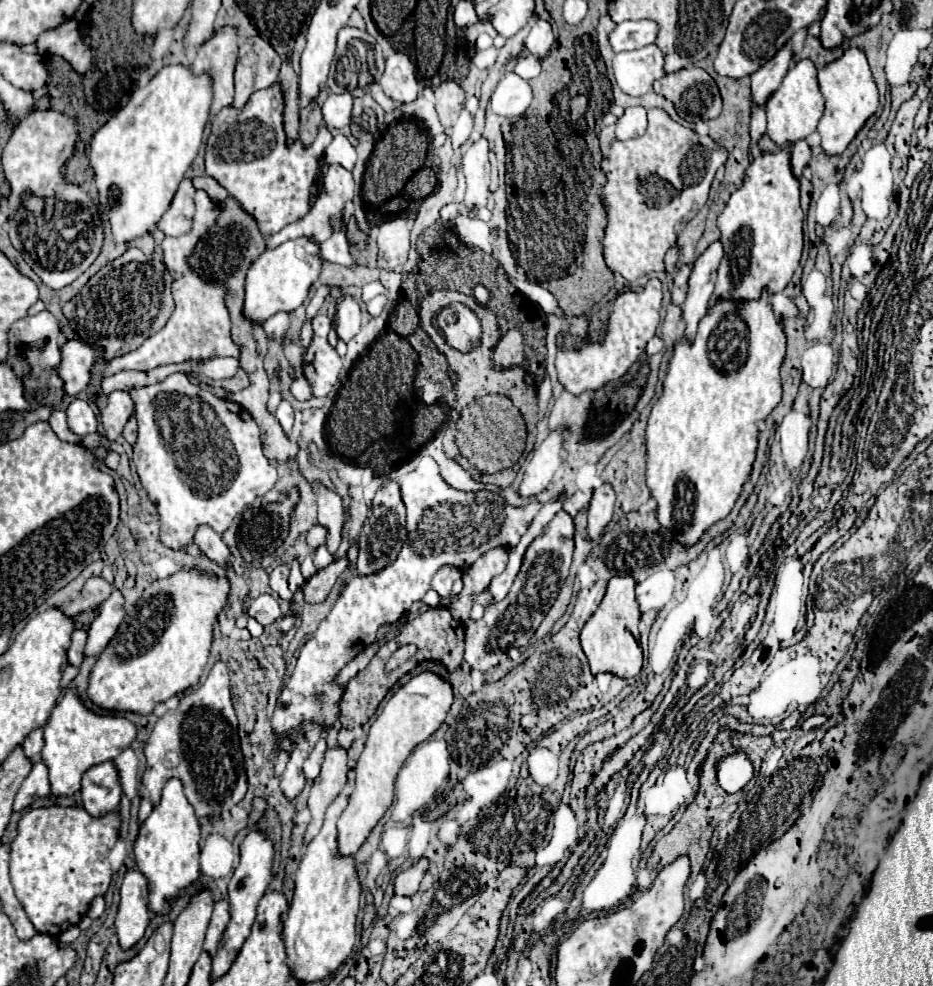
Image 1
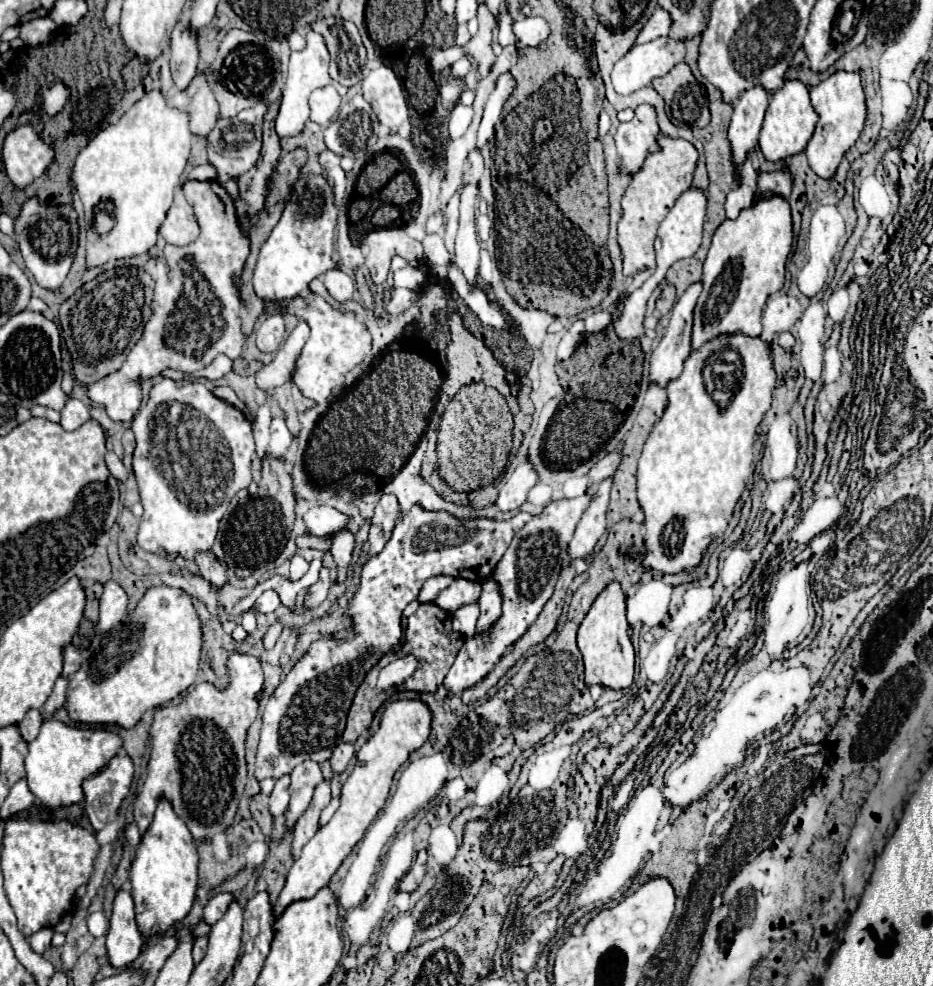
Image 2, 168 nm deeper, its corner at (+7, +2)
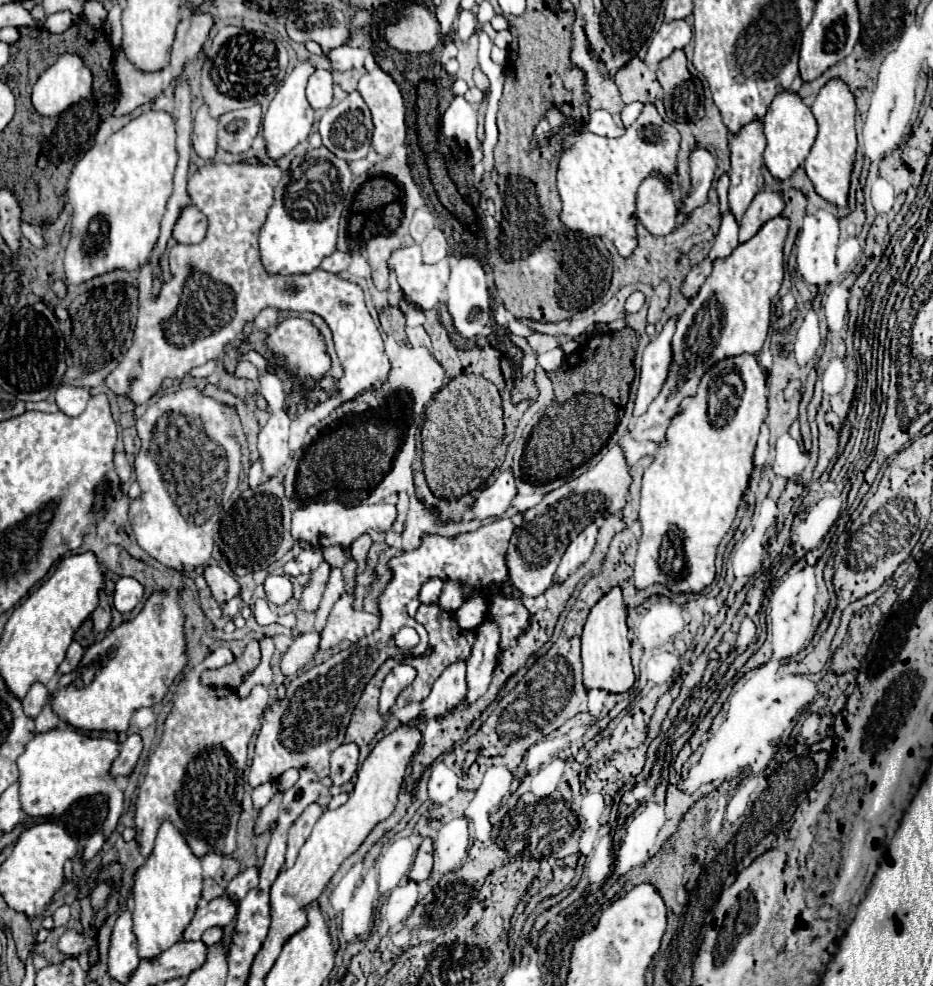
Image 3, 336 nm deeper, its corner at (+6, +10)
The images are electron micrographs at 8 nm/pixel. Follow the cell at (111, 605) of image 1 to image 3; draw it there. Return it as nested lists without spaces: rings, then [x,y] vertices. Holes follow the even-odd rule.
[[[119,578],[115,584],[115,608],[131,612],[143,598],[143,586],[135,578]]]

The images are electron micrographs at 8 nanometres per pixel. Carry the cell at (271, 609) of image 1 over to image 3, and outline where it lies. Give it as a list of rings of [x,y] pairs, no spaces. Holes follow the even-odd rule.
[[[267,576],[265,580],[265,592],[267,592],[267,600],[275,606],[283,606],[291,596],[293,596],[293,586],[289,582],[287,576]]]

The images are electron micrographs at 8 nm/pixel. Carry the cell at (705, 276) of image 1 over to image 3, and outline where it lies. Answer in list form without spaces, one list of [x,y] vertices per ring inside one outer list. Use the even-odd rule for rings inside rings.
[[[671,318],[661,334],[657,334],[645,348],[643,352],[643,362],[641,362],[641,382],[635,398],[635,410],[633,416],[641,416],[647,412],[647,406],[653,402],[653,398],[661,392],[665,376],[669,372],[669,362],[671,362],[671,338],[675,332],[675,322],[677,318]]]

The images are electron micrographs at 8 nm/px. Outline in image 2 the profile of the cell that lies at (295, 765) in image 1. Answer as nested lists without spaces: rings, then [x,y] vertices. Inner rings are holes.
[[[282,776],[282,778],[276,780],[276,786],[270,794],[270,812],[272,812],[272,816],[284,814],[286,808],[288,808],[288,800],[290,800],[288,784],[290,784],[290,776]]]

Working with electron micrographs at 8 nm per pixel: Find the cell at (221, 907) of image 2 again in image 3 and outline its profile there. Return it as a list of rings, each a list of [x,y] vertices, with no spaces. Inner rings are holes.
[[[249,866],[229,882],[227,896],[231,896],[233,900],[241,900],[257,884],[259,884],[259,866]]]

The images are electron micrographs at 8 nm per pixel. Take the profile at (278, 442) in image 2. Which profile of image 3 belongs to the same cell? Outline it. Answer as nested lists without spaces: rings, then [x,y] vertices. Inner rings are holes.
[[[281,406],[273,408],[271,418],[261,428],[257,442],[265,478],[273,478],[281,470],[281,466],[289,460],[291,450],[287,438],[289,438],[289,416]]]

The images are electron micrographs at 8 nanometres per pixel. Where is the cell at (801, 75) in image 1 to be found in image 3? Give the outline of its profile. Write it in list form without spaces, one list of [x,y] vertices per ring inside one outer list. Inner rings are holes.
[[[783,92],[779,96],[775,96],[775,100],[771,102],[767,116],[763,120],[763,134],[767,138],[767,148],[765,148],[765,166],[769,168],[771,176],[775,180],[787,180],[797,168],[803,166],[813,140],[817,136],[817,122],[811,114],[811,108],[807,104],[803,104],[803,100],[799,98],[799,94],[793,92]]]

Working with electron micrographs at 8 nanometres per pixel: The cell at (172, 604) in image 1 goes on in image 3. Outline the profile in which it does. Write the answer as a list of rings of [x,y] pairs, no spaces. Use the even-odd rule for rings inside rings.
[[[173,590],[169,592],[155,592],[145,602],[141,614],[137,614],[133,620],[123,622],[119,628],[109,630],[107,636],[89,646],[81,664],[69,672],[63,674],[57,682],[57,698],[53,696],[53,712],[67,724],[79,730],[87,732],[125,732],[129,728],[129,720],[135,710],[143,706],[155,706],[159,704],[175,676],[187,666],[187,654],[185,654],[185,636],[183,636],[183,610],[177,602],[177,594]]]

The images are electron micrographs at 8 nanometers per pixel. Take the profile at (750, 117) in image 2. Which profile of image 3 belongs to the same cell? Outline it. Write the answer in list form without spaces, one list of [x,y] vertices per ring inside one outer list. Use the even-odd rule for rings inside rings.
[[[751,122],[741,128],[737,136],[731,136],[731,188],[729,188],[729,208],[741,224],[745,208],[749,208],[753,196],[761,190],[761,166],[765,136],[763,124]]]

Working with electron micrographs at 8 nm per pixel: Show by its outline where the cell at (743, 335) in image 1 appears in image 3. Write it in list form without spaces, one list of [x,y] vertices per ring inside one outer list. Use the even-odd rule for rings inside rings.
[[[741,354],[719,362],[713,372],[707,372],[697,396],[685,398],[681,412],[673,418],[667,430],[667,442],[659,446],[653,464],[645,470],[641,488],[641,540],[635,562],[635,588],[645,590],[651,584],[663,584],[675,594],[701,594],[715,580],[717,546],[731,528],[743,492],[753,472],[753,450],[759,428],[767,414],[767,384],[755,356]]]

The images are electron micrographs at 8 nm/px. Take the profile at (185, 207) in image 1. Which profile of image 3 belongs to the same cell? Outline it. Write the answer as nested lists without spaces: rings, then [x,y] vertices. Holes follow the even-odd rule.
[[[187,206],[173,230],[173,238],[179,244],[199,244],[207,232],[207,218],[195,206]]]

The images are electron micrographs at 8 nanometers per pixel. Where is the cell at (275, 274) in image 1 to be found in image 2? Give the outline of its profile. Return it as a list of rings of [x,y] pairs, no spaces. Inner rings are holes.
[[[302,174],[302,178],[294,184],[292,198],[286,202],[278,226],[264,242],[254,268],[252,286],[258,298],[276,302],[292,300],[302,290],[306,290],[316,276],[334,268],[332,252],[334,252],[336,208],[332,200],[334,200],[332,186],[322,174],[318,176]]]

